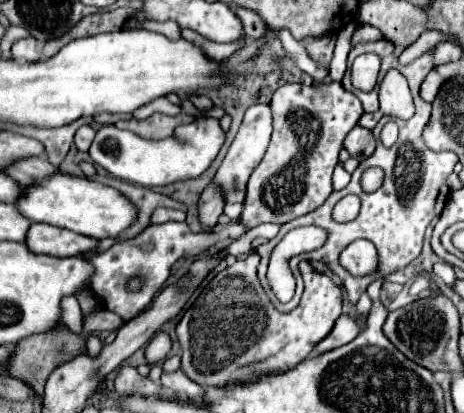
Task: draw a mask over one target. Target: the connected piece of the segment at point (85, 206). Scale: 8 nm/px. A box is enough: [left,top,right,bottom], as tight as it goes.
[16,174,138,240]

